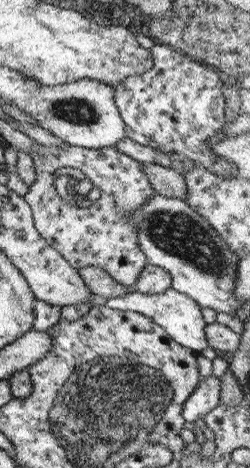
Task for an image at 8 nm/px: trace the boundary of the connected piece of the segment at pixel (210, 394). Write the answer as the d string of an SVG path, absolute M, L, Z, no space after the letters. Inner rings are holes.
M211 375L201 378L191 396L182 408L184 422L195 423L203 419L211 410L220 404L221 380Z

